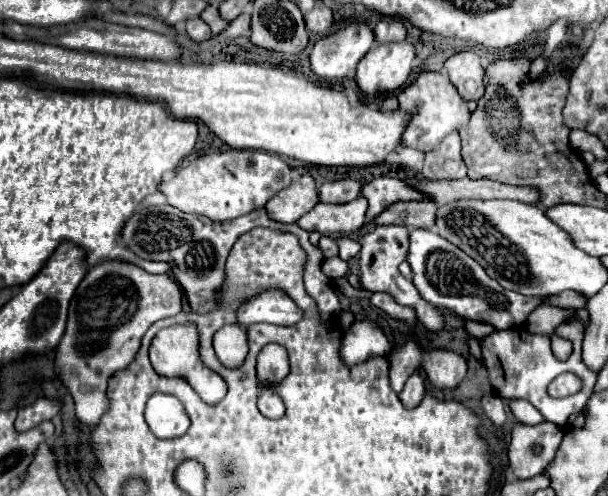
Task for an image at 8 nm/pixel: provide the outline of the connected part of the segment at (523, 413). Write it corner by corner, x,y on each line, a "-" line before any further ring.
514,400
514,402
510,402
510,410
524,424
540,424
540,422
544,422
544,416
530,402
526,402
526,400

